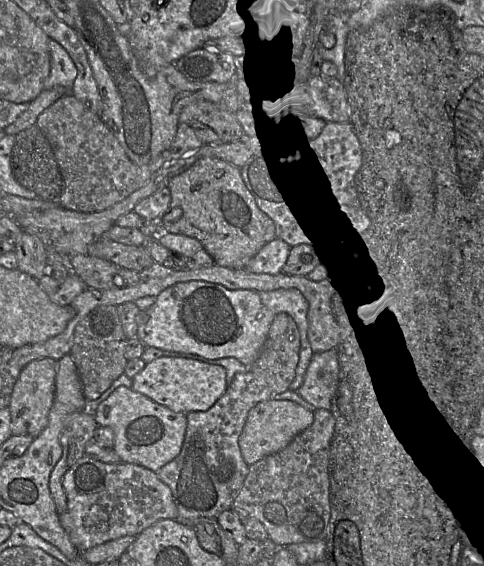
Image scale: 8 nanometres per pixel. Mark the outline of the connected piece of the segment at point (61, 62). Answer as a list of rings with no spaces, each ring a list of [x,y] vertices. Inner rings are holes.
[[[50,39],[51,70],[45,81],[45,89],[52,89],[57,86],[64,87],[71,93],[74,81],[77,76],[77,68],[69,53],[55,40]]]

